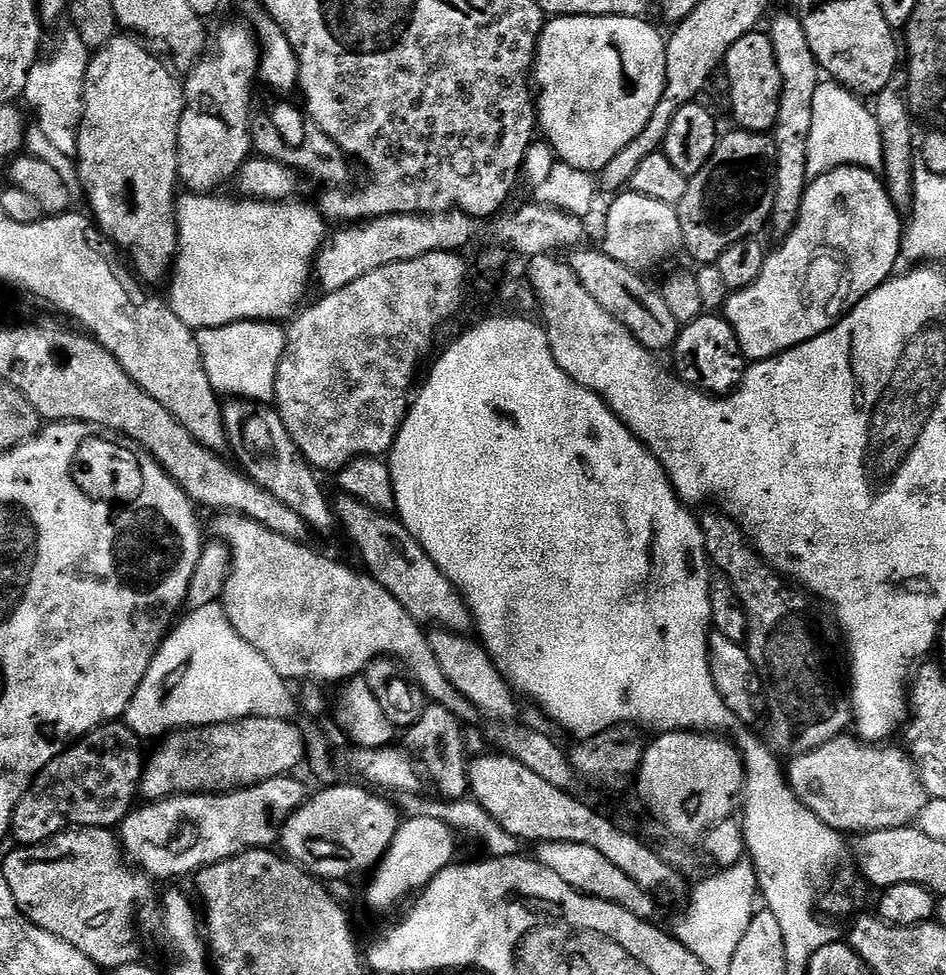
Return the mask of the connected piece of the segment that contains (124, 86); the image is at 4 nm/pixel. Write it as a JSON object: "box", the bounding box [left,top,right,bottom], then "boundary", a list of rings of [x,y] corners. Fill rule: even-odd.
{"box":[74,34,184,286],"boundary":[[[118,34],[91,57],[85,78],[85,116],[74,159],[80,169],[87,211],[95,227],[101,228],[132,259],[135,275],[145,285],[153,286],[169,277],[180,246],[176,230],[176,188],[180,178],[178,126],[184,113],[184,85],[179,79],[176,81],[177,73],[171,67],[168,69],[147,46],[135,35]]]}

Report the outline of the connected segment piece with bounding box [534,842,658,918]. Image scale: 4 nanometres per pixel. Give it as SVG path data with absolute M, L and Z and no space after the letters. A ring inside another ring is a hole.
M550 842L549 844L536 844L534 850L536 850L534 859L538 863L546 866L546 870L554 870L554 874L558 874L558 878L562 878L566 886L582 894L622 906L641 918L651 917L651 912L658 907L654 897L642 886L638 886L634 878L622 874L622 870L618 870L618 866L610 862L610 858L598 854L598 850L590 846L582 846L574 842Z

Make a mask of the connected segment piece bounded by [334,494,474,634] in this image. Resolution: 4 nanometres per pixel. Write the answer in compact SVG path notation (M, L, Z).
M340 494L337 497L334 500L334 511L342 528L344 524L349 538L356 543L364 559L363 567L367 575L373 576L386 591L394 594L394 598L402 602L402 606L421 626L435 626L440 630L461 634L471 633L474 621L464 597L445 578L442 570L434 566L430 554L422 550L420 543L404 529L399 519L392 514L377 512L352 496Z

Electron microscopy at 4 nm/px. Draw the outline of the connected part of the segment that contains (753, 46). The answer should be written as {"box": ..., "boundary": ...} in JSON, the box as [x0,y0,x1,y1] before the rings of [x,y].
{"box":[722,30,782,133],"boundary":[[[757,30],[738,38],[734,46],[728,48],[722,65],[722,76],[728,79],[728,104],[732,107],[732,116],[737,120],[739,127],[745,132],[771,133],[778,118],[778,102],[782,90],[782,74],[778,70],[778,62],[774,56],[772,43],[767,31]]]}

